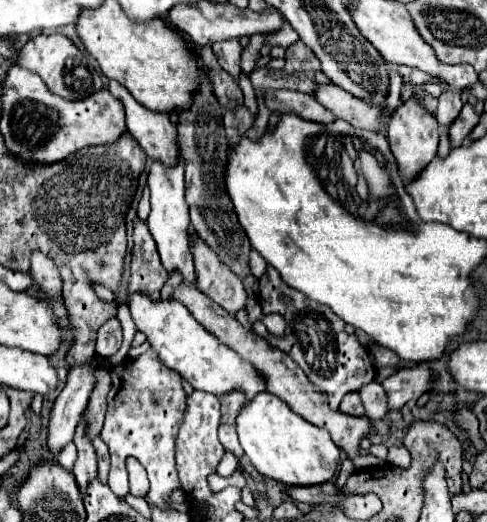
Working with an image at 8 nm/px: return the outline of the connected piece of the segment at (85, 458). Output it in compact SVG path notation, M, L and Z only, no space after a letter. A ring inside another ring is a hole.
M83 418L79 422L79 426L77 426L77 434L75 434L73 442L75 442L77 452L79 452L73 474L75 474L75 480L77 480L77 486L79 486L81 494L85 494L89 484L97 478L97 460L95 460L93 444L85 438L85 422L83 422Z

